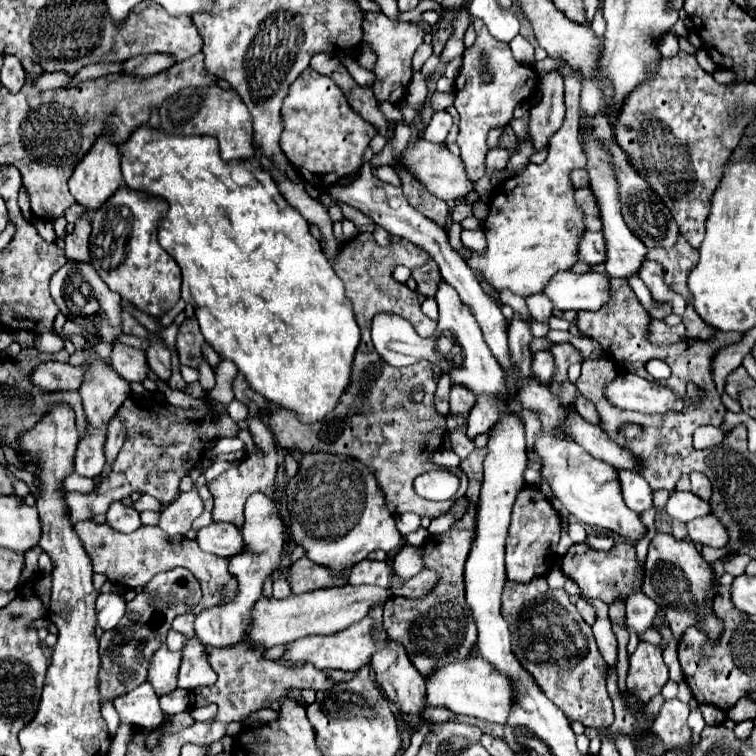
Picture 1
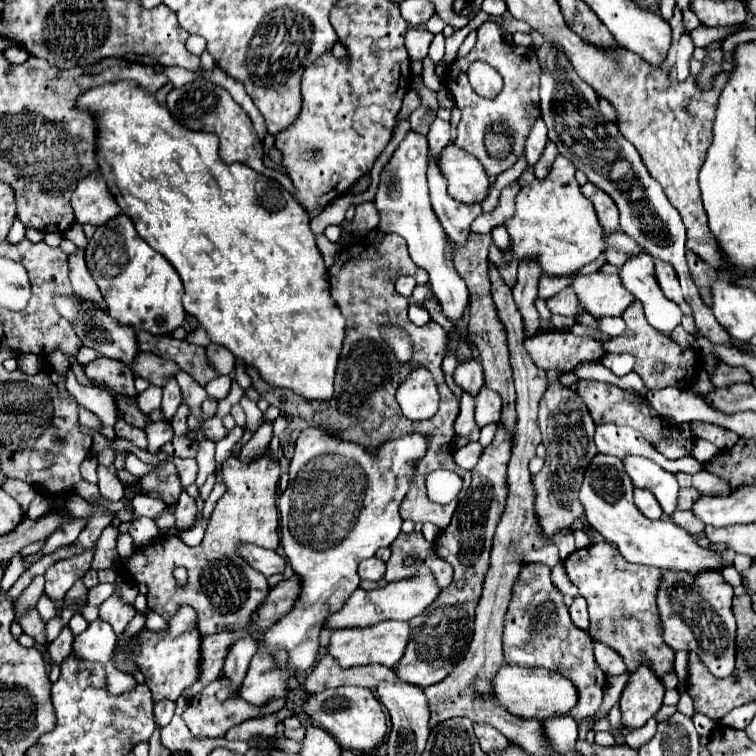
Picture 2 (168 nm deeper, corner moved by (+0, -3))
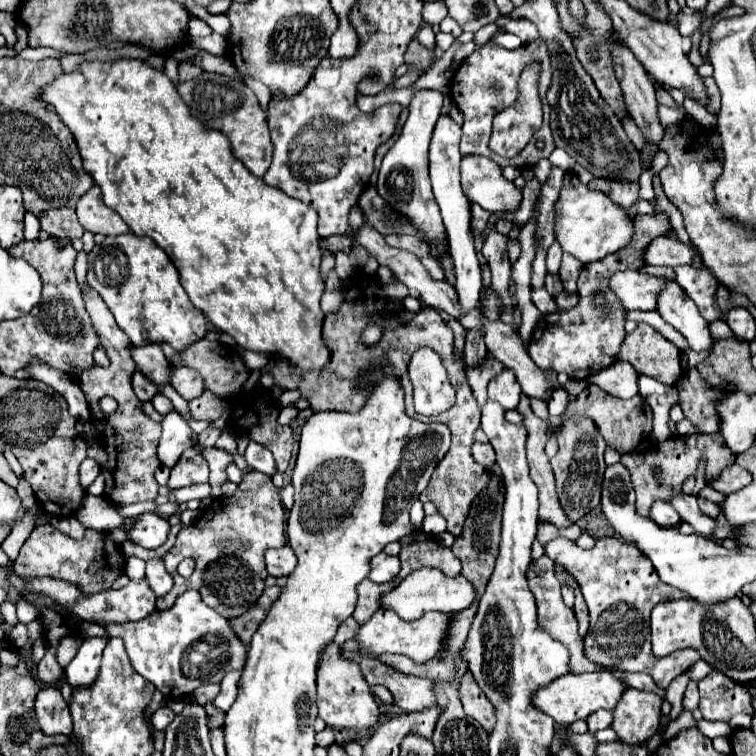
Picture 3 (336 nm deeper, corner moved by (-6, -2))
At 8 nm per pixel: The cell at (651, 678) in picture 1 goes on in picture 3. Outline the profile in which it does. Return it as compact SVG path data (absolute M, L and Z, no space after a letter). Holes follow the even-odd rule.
M628 688L624 692L622 700L618 702L618 706L614 710L614 720L612 720L612 730L616 732L618 740L634 746L634 744L642 744L648 738L652 738L658 732L658 726L660 726L660 704L662 704L662 698L658 698L652 692Z

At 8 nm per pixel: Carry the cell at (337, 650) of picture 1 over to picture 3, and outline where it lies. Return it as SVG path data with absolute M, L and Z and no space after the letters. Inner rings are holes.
M378 610L366 624L360 626L356 640L362 648L360 654L364 656L378 656L390 652L390 654L406 654L414 662L428 662L446 650L450 622L452 622L450 612L428 612L418 620L406 622L400 616L396 616L394 610Z

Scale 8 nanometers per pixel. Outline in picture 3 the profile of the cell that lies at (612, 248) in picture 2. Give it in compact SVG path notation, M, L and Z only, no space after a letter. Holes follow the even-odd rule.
M660 236L648 246L644 260L652 266L682 266L682 264L692 264L696 256L700 254L694 246L682 244L676 238Z

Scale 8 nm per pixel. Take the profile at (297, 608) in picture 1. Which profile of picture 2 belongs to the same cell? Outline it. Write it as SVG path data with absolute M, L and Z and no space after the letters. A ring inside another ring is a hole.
M424 565L418 567L418 573L410 579L400 579L394 583L388 583L384 589L372 589L372 591L364 591L364 589L356 589L348 601L342 605L340 611L334 611L332 615L326 617L324 621L324 629L350 629L350 627L372 627L374 623L380 623L384 619L396 619L396 621L408 621L416 615L420 615L440 593L440 587L434 583L432 571Z

